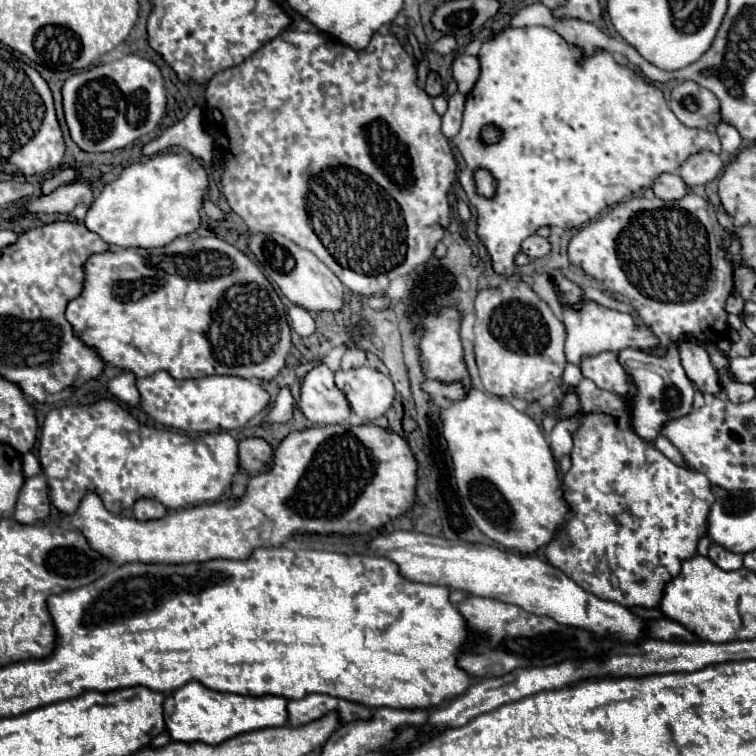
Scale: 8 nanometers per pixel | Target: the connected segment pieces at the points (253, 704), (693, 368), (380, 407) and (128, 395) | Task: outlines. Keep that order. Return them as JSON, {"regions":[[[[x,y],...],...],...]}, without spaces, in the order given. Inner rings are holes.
{"regions":[[[[190,681],[184,687],[172,691],[164,699],[164,723],[172,741],[182,743],[206,743],[220,745],[222,741],[264,729],[264,727],[282,727],[286,725],[286,699],[266,695],[266,697],[246,697],[234,693],[220,693],[204,687],[198,681]]],[[[680,341],[680,359],[688,373],[688,379],[698,385],[702,393],[716,395],[722,389],[720,375],[712,367],[710,357],[702,345],[696,341]]],[[[374,367],[336,371],[336,385],[346,393],[352,413],[360,419],[382,417],[394,401],[394,385],[388,375]]],[[[122,373],[120,377],[114,377],[106,383],[106,389],[112,397],[116,397],[118,401],[130,405],[130,407],[138,407],[140,405],[140,393],[134,385],[134,375],[132,373]]]]}

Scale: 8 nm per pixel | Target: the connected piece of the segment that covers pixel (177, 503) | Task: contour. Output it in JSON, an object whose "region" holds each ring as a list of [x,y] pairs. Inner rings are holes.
{"region":[[[112,399],[52,409],[42,425],[38,457],[48,477],[50,499],[62,513],[72,513],[80,505],[80,497],[92,489],[100,493],[112,513],[128,509],[140,497],[156,499],[168,509],[210,503],[230,489],[240,469],[238,441],[230,433],[208,433],[192,439],[146,427]]]}

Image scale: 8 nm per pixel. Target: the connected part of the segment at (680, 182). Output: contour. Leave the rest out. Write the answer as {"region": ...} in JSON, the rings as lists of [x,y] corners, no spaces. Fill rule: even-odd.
{"region":[[[664,173],[656,179],[654,183],[654,193],[656,197],[664,199],[664,201],[672,201],[672,199],[680,199],[688,193],[688,185],[684,183],[684,179],[676,173]]]}

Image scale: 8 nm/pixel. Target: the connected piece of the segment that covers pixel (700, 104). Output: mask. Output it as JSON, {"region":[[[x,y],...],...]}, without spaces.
{"region":[[[680,81],[672,89],[670,109],[688,127],[706,129],[706,125],[720,121],[720,103],[716,95],[694,81]]]}

